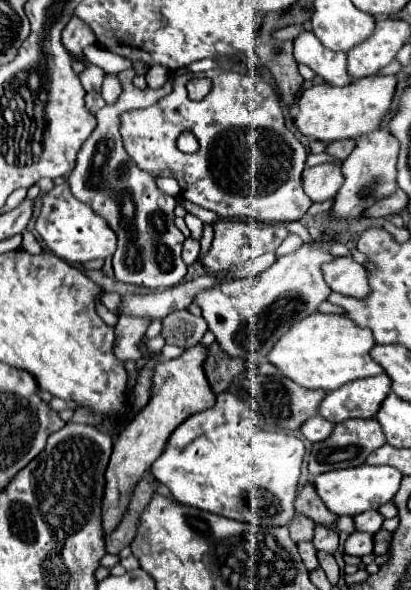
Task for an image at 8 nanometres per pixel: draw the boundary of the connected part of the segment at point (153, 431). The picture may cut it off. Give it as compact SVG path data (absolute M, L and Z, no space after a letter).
M199 344L189 350L185 350L179 358L159 362L153 368L153 386L151 386L151 398L149 404L117 434L113 442L113 454L111 462L107 466L107 484L105 484L105 498L103 498L103 530L105 534L111 534L115 526L121 522L123 512L129 502L129 494L133 486L141 480L141 476L151 468L151 464L163 454L163 448L167 448L167 440L171 432L187 420L187 416L211 408L215 404L215 394L211 392L211 386L207 384L205 372L203 372L203 360L207 358L207 346Z

